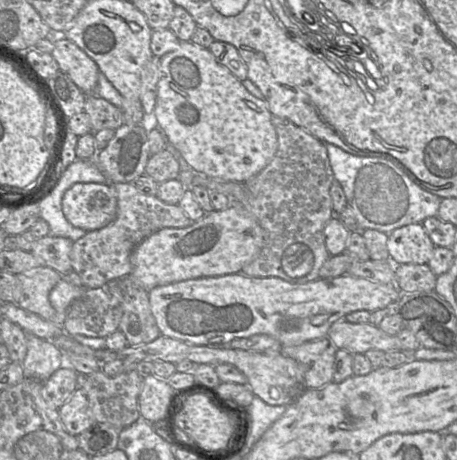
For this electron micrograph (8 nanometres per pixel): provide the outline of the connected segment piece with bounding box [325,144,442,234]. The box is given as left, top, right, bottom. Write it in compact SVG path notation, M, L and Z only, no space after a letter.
M325 144L334 179L345 193L358 223L357 231L375 229L389 234L394 229L436 216L441 197L413 182L391 161L380 157L362 157L350 154L333 144Z

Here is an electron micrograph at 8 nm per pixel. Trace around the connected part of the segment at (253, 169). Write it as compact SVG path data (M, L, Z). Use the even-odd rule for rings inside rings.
M180 41L173 51L160 57L160 78L157 85L157 97L151 121L157 126L162 134L167 136L168 141L180 152L185 161L200 175L211 178L221 178L238 183L245 183L260 173L272 160L278 149L278 137L273 124L274 116L269 111L262 99L254 97L225 66L216 61L215 56L208 48L193 43L192 41Z

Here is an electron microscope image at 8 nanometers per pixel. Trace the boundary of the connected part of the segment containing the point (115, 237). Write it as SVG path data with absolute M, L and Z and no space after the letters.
M134 183L111 184L117 194L116 218L103 228L88 231L74 242L70 253L73 271L81 278L84 288L100 288L111 280L129 277L132 270L130 256L145 238L163 228L184 228L192 223L179 205L145 195Z

